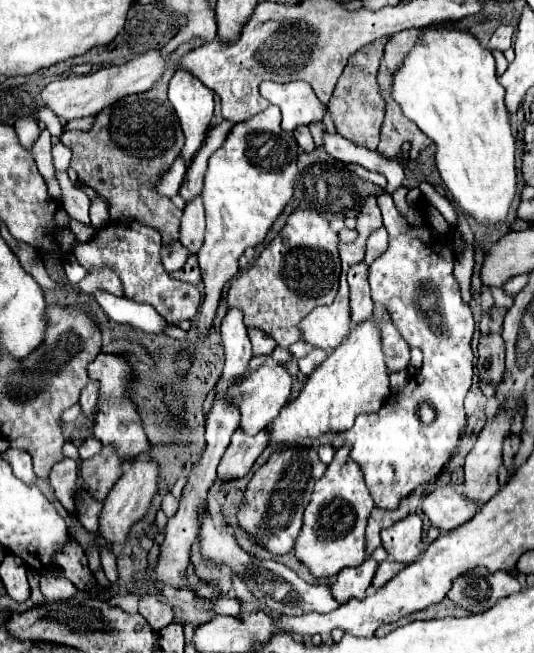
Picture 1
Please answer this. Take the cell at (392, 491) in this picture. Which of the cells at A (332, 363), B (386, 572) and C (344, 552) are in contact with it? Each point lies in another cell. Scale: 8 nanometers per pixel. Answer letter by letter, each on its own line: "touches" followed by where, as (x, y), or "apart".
A: touches (363, 413)
B: apart
C: touches (362, 474)

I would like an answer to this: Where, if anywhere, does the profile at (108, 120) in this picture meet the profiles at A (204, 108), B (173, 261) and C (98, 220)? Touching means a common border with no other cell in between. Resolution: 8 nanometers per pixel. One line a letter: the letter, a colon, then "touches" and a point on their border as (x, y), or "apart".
A: touches (176, 115)
B: touches (170, 247)
C: touches (108, 206)

